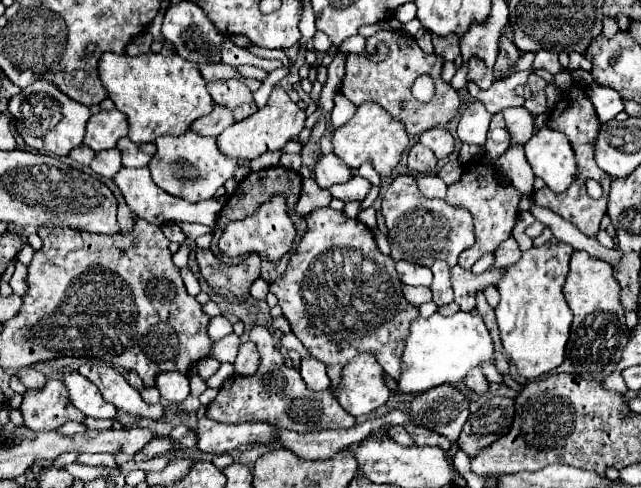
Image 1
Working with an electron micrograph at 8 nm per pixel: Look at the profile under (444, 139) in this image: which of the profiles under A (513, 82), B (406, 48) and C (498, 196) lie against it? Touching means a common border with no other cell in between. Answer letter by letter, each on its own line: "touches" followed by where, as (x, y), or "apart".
A: apart
B: touches (431, 129)
C: apart

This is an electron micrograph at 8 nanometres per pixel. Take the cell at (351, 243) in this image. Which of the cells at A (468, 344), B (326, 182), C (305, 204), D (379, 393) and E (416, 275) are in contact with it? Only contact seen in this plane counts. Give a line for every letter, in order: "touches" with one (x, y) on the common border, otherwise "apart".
A: touches (403, 346)
B: apart
C: touches (316, 209)
D: touches (357, 355)
E: touches (398, 274)

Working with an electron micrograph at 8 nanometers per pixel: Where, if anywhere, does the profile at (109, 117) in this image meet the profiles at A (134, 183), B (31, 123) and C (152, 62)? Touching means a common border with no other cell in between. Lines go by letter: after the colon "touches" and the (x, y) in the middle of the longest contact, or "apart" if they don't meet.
A: apart
B: touches (85, 129)
C: touches (125, 118)

